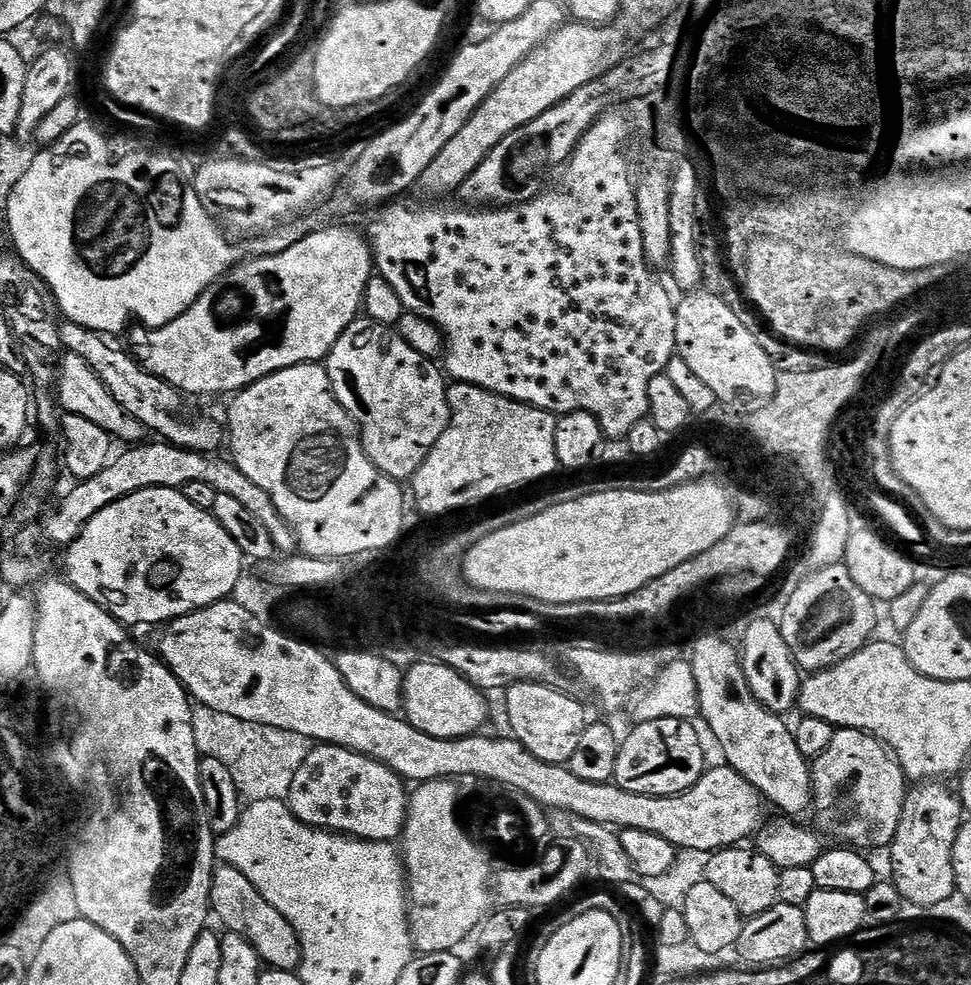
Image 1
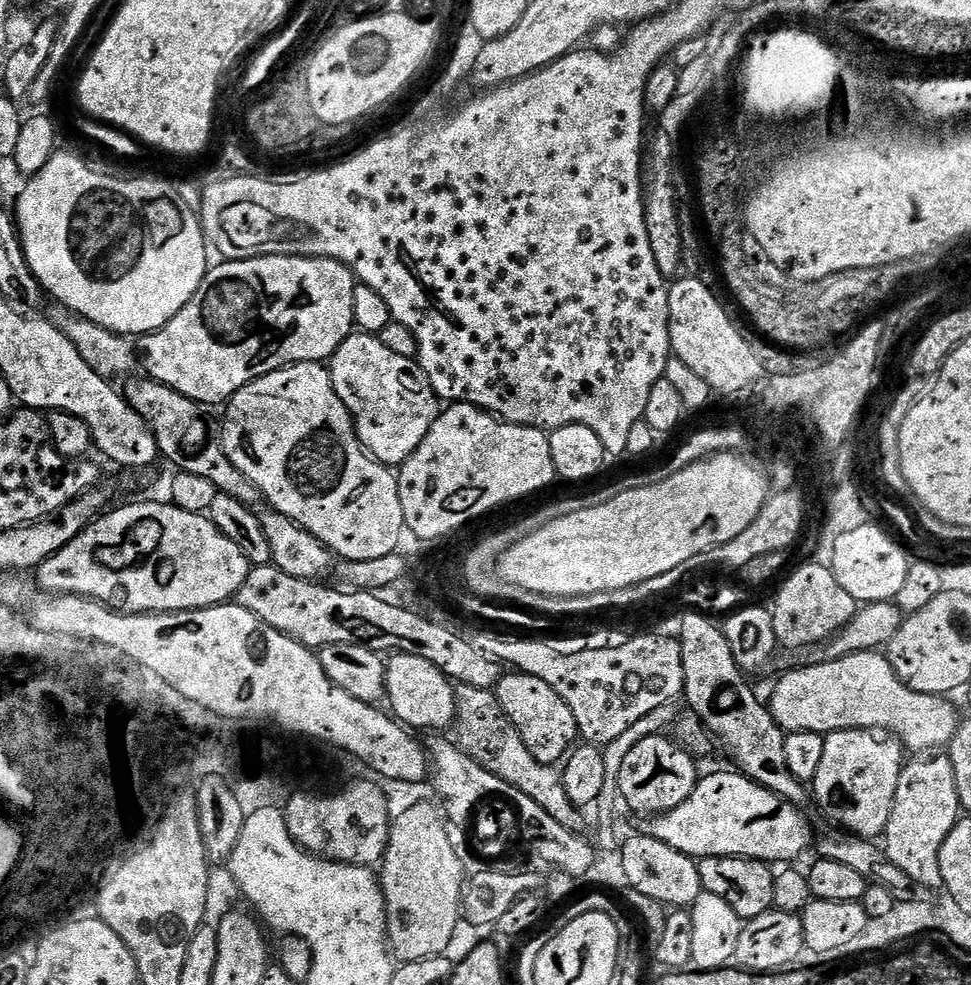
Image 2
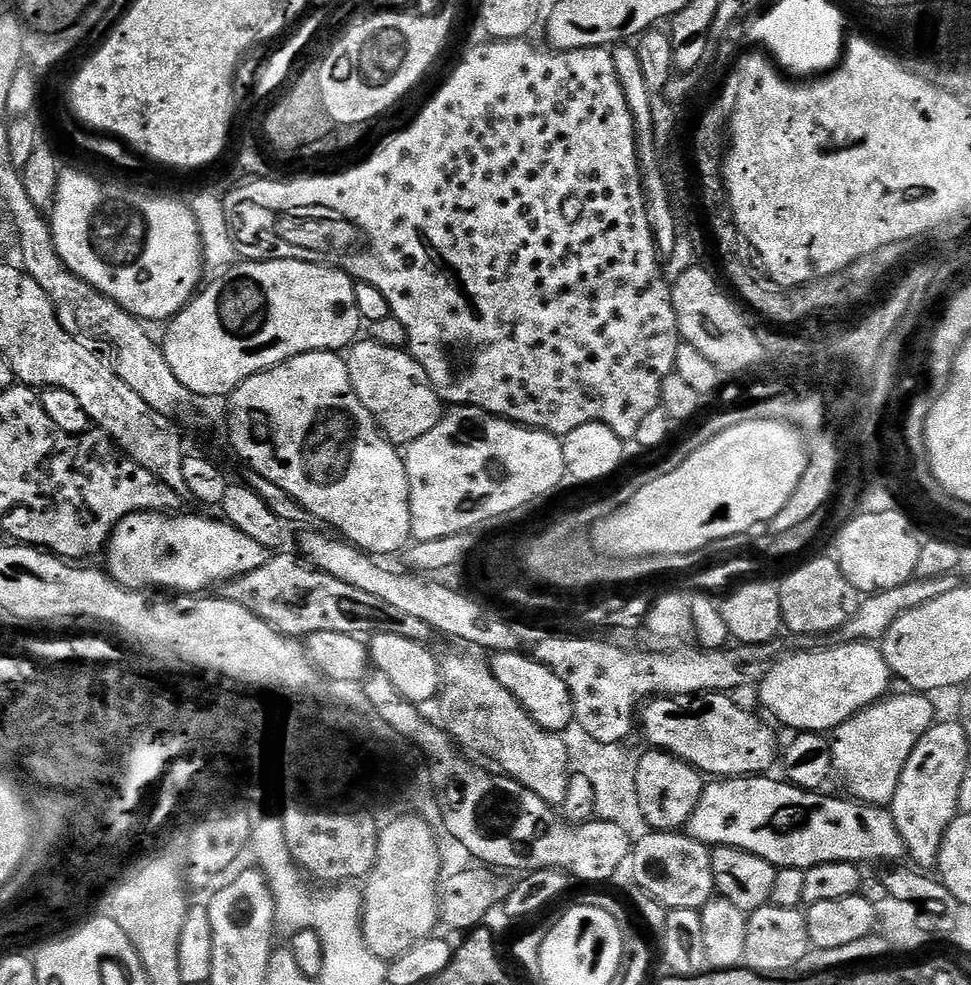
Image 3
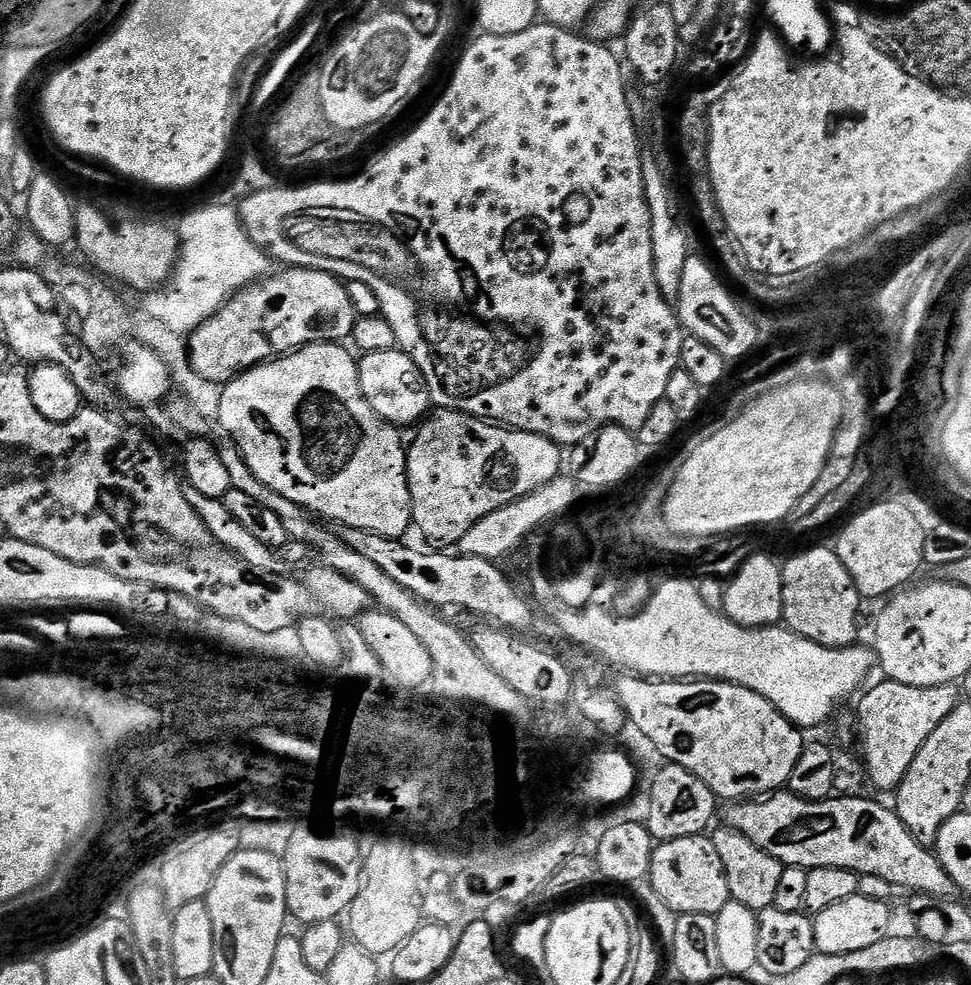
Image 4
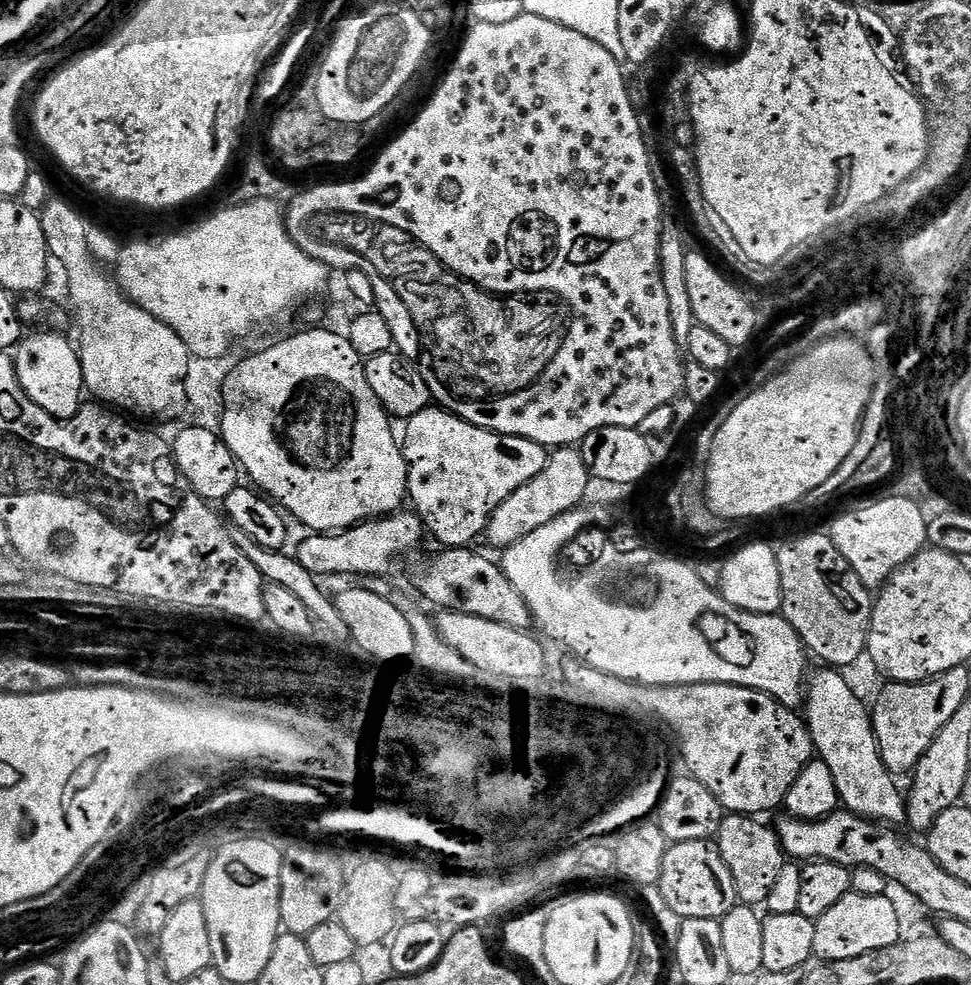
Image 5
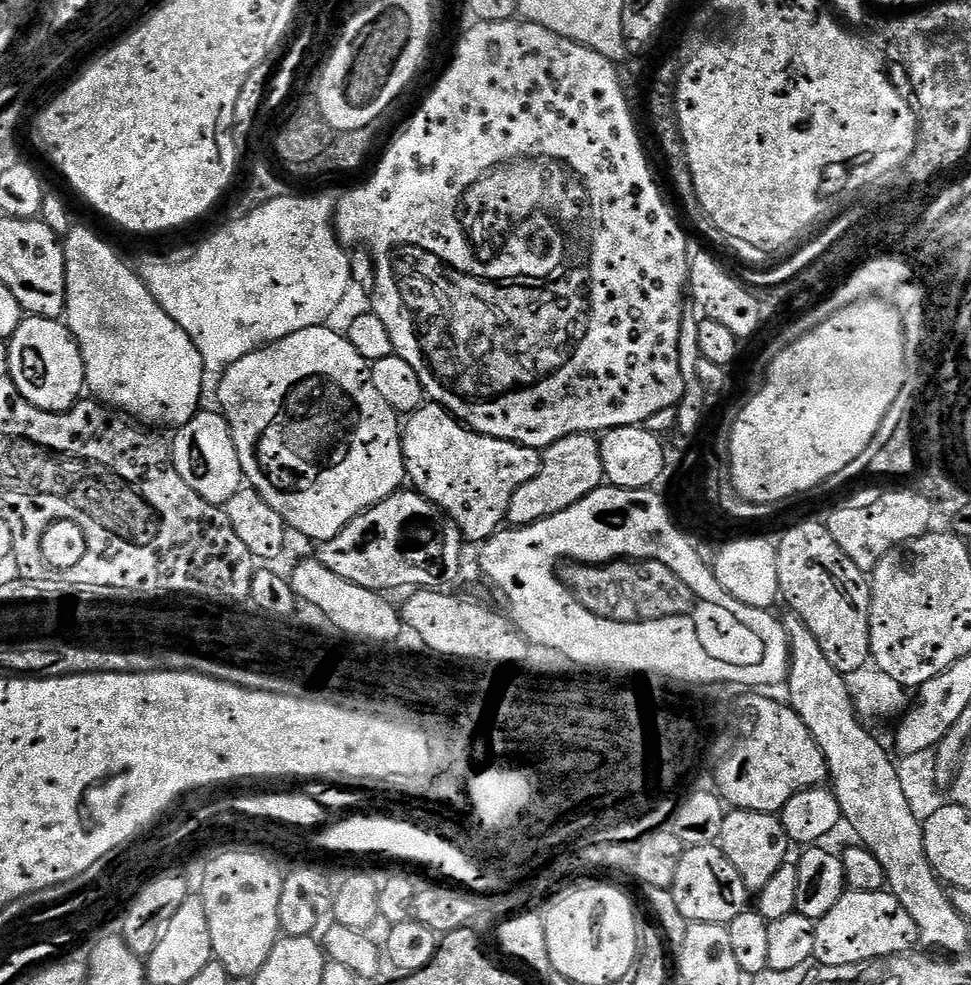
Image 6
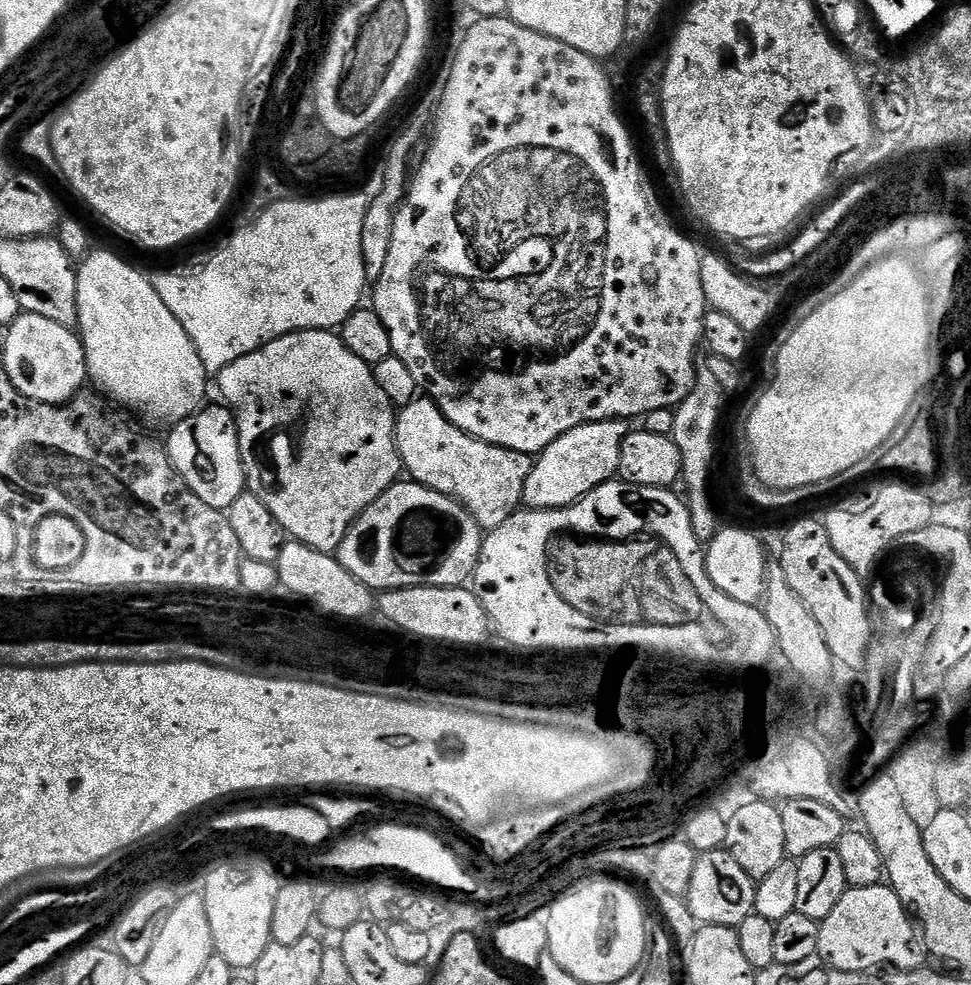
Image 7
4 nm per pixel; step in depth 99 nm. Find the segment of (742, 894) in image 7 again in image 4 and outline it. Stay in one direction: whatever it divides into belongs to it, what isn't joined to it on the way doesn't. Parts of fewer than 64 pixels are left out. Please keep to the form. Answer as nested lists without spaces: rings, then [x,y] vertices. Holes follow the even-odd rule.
[[[707,835],[657,843],[652,850],[646,880],[652,884],[658,898],[677,914],[715,916],[730,899],[722,858],[718,858],[718,850],[714,850],[714,842]]]

